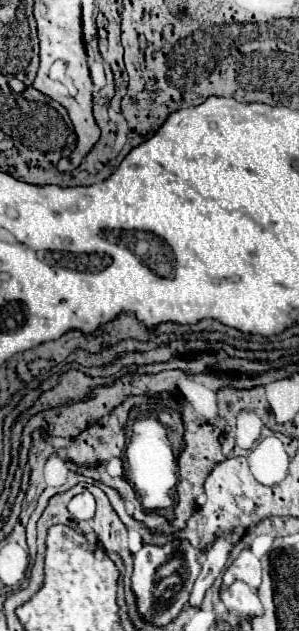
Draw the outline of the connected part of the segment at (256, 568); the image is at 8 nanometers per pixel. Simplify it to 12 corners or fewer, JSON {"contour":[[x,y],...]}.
{"contour":[[244,548],[224,570],[224,586],[260,586],[260,560]]}

